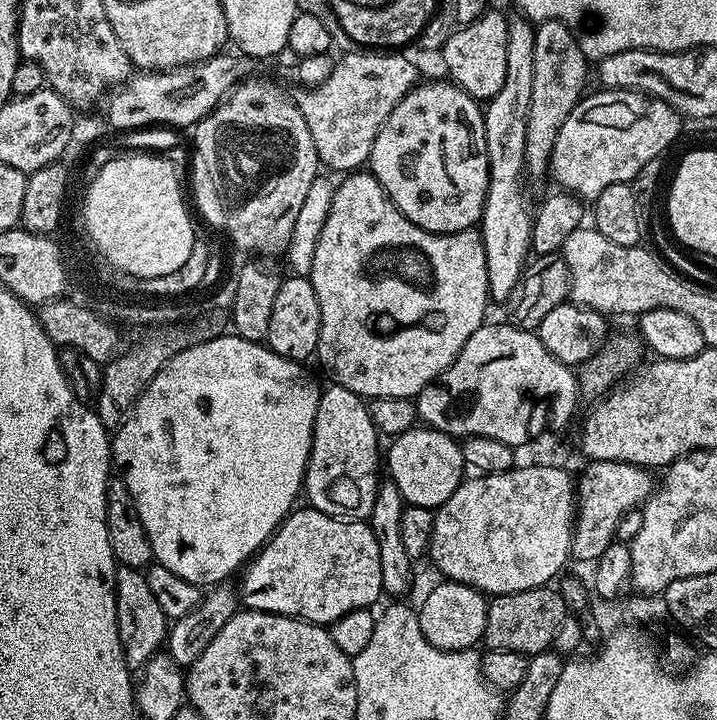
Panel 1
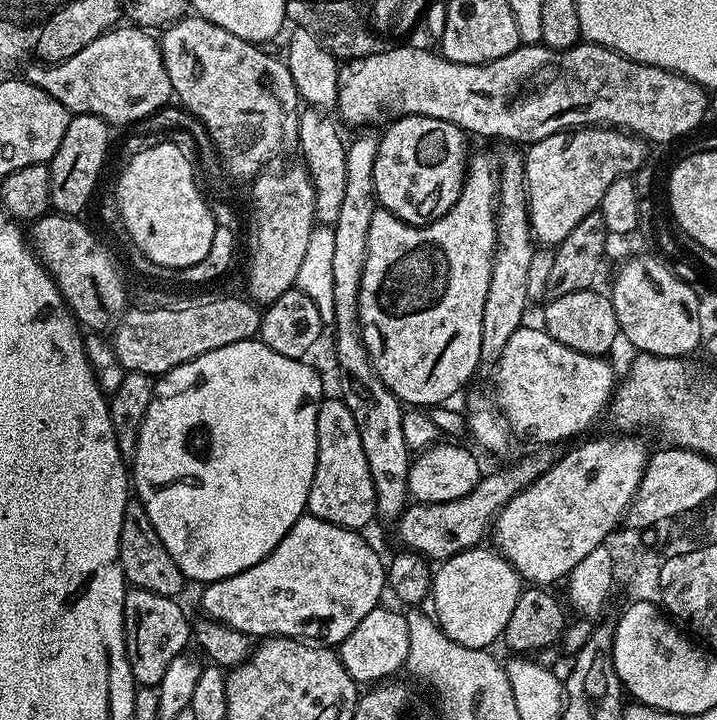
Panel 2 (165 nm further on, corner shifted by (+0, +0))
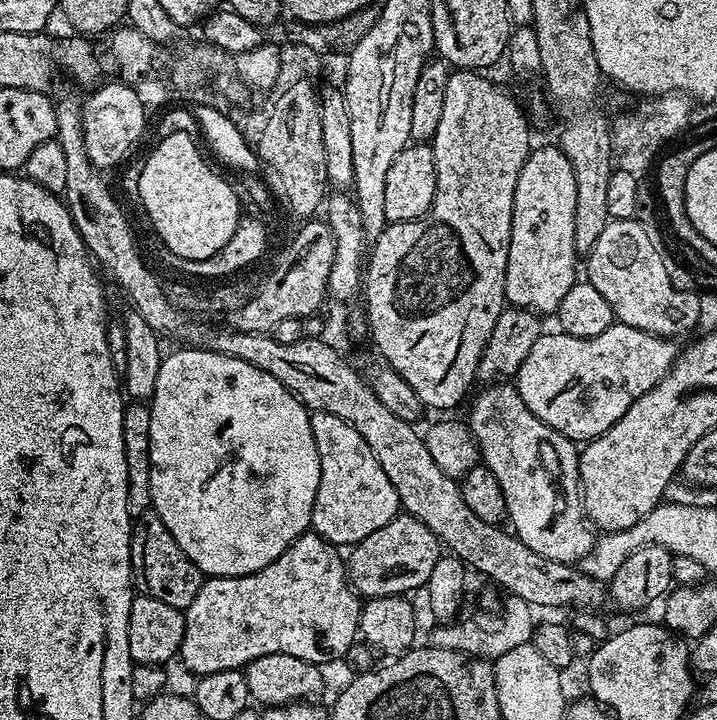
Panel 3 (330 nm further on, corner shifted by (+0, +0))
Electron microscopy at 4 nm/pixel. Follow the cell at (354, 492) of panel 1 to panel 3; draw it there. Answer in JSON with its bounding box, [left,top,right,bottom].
[311,412,401,546]

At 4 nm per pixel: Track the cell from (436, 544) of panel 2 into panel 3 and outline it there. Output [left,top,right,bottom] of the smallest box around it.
[346,514,442,597]

